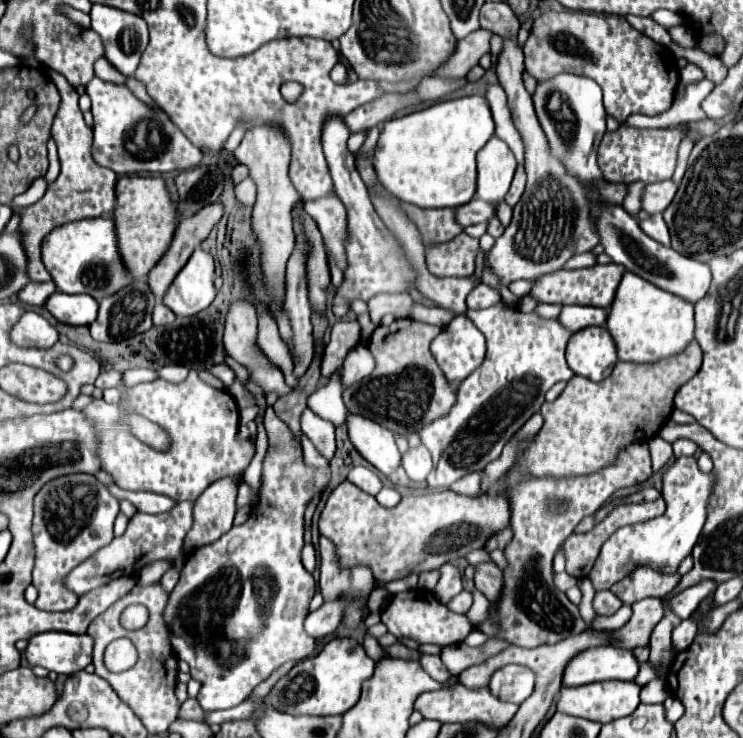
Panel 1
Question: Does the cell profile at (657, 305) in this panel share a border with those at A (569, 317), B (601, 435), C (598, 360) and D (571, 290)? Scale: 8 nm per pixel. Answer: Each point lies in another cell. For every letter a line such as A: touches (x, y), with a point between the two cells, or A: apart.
A: touches (606, 317)
B: touches (658, 361)
C: touches (614, 341)
D: touches (616, 291)

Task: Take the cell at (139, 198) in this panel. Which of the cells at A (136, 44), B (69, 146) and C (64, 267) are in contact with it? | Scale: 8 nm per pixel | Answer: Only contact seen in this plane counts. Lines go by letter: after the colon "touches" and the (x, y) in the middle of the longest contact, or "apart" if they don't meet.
A: apart
B: touches (115, 196)
C: touches (119, 249)

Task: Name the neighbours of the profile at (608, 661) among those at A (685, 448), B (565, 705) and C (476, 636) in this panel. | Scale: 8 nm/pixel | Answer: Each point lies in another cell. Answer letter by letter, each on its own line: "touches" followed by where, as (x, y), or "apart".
A: apart
B: touches (599, 681)
C: apart

